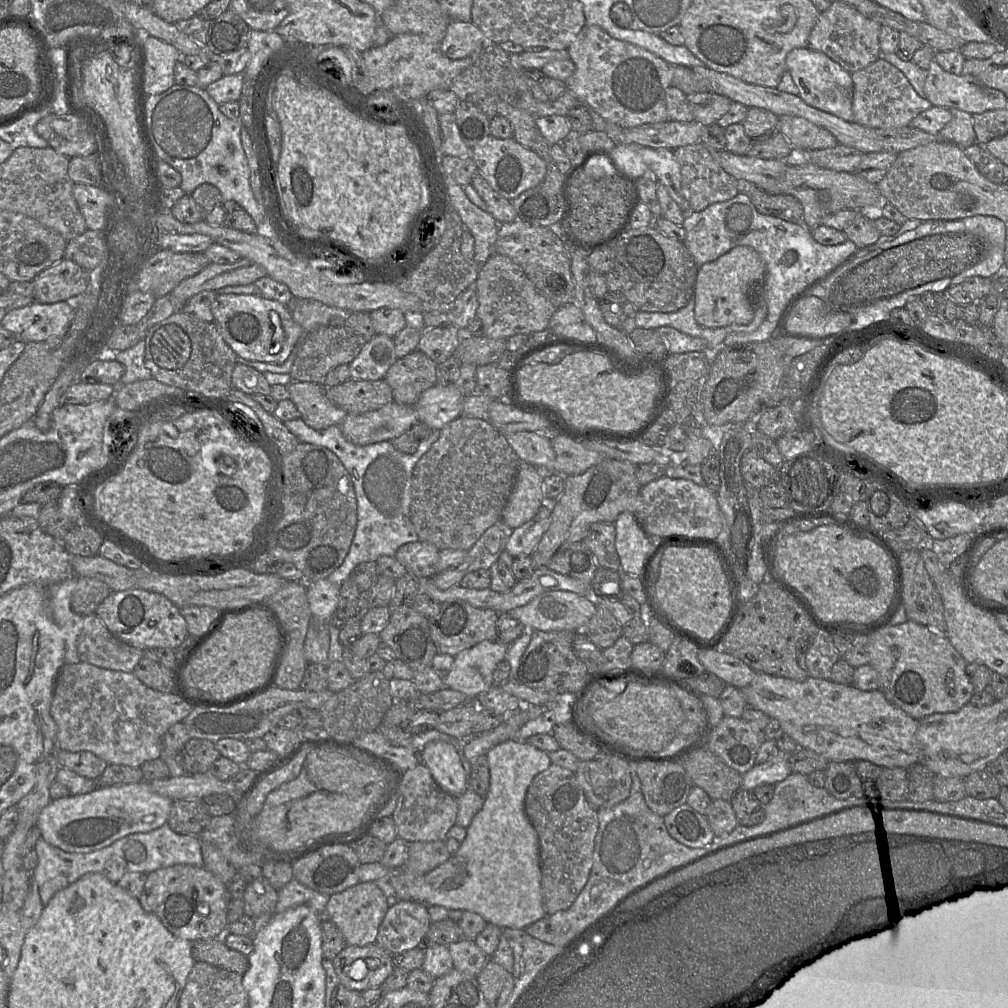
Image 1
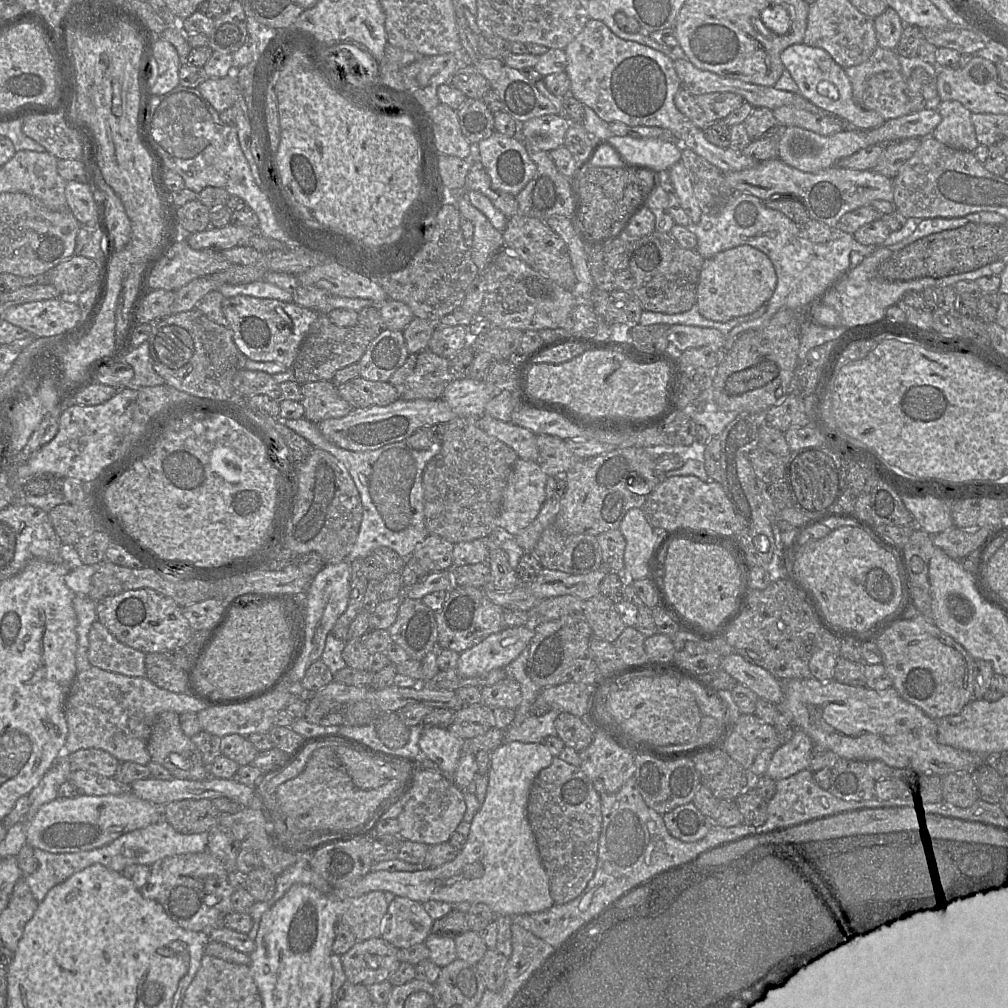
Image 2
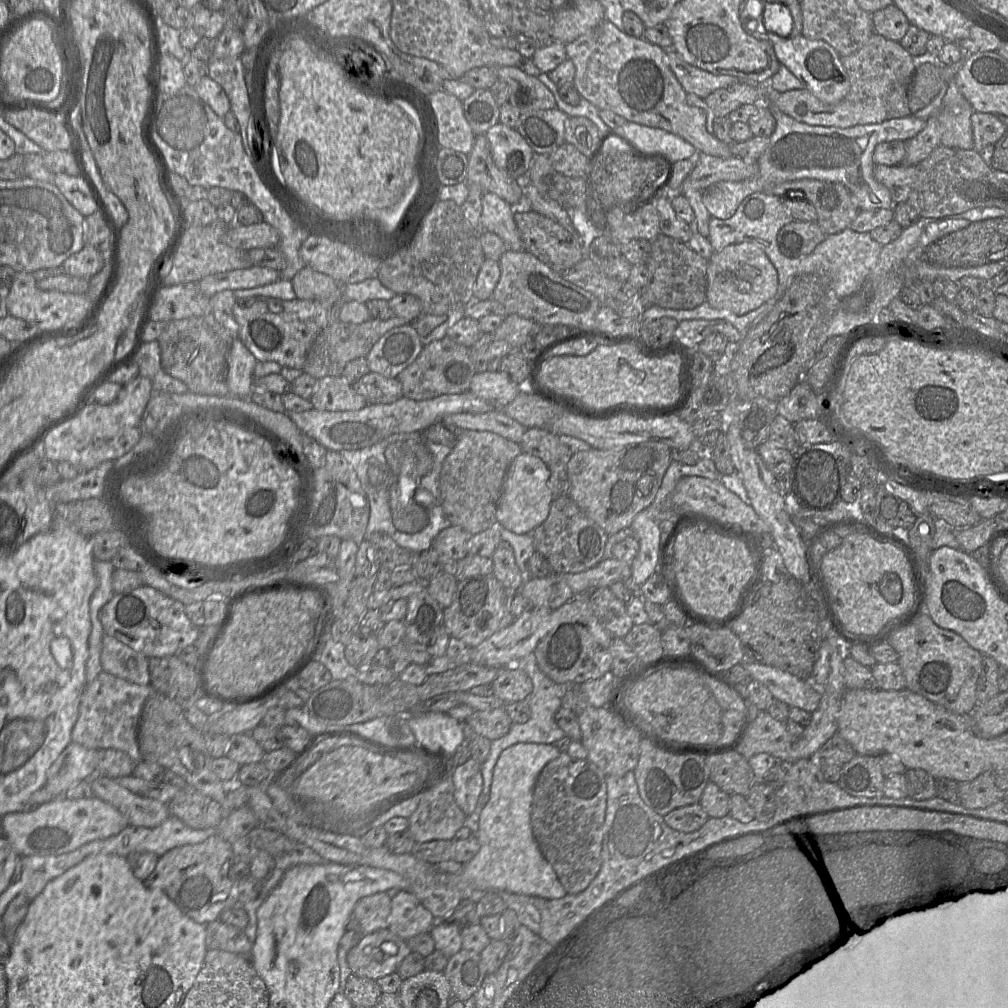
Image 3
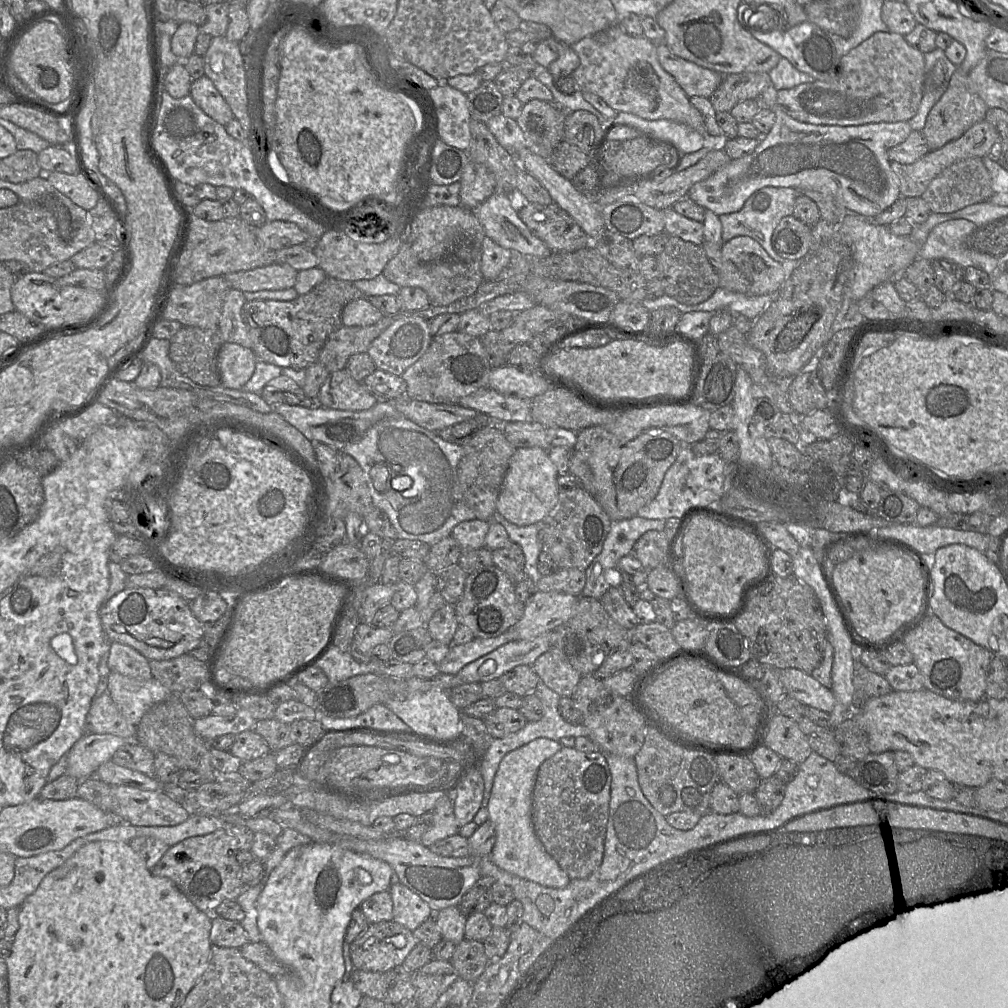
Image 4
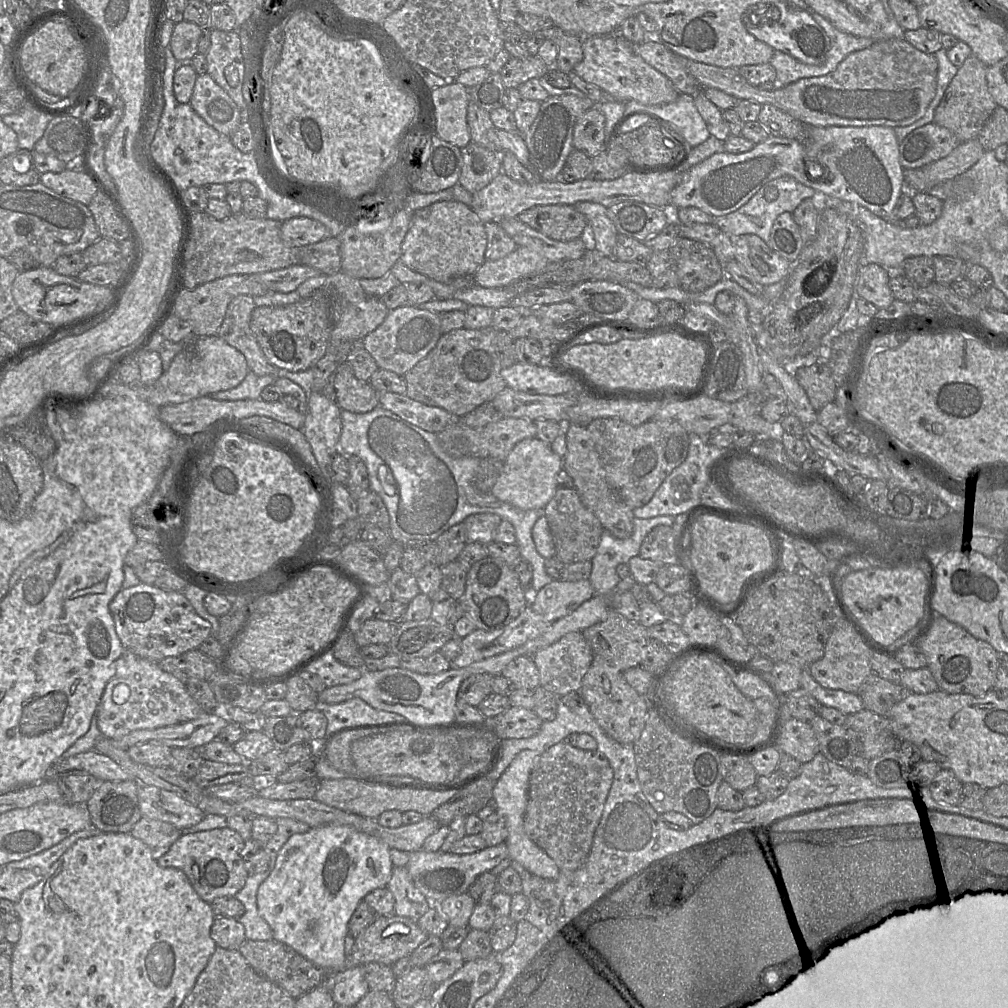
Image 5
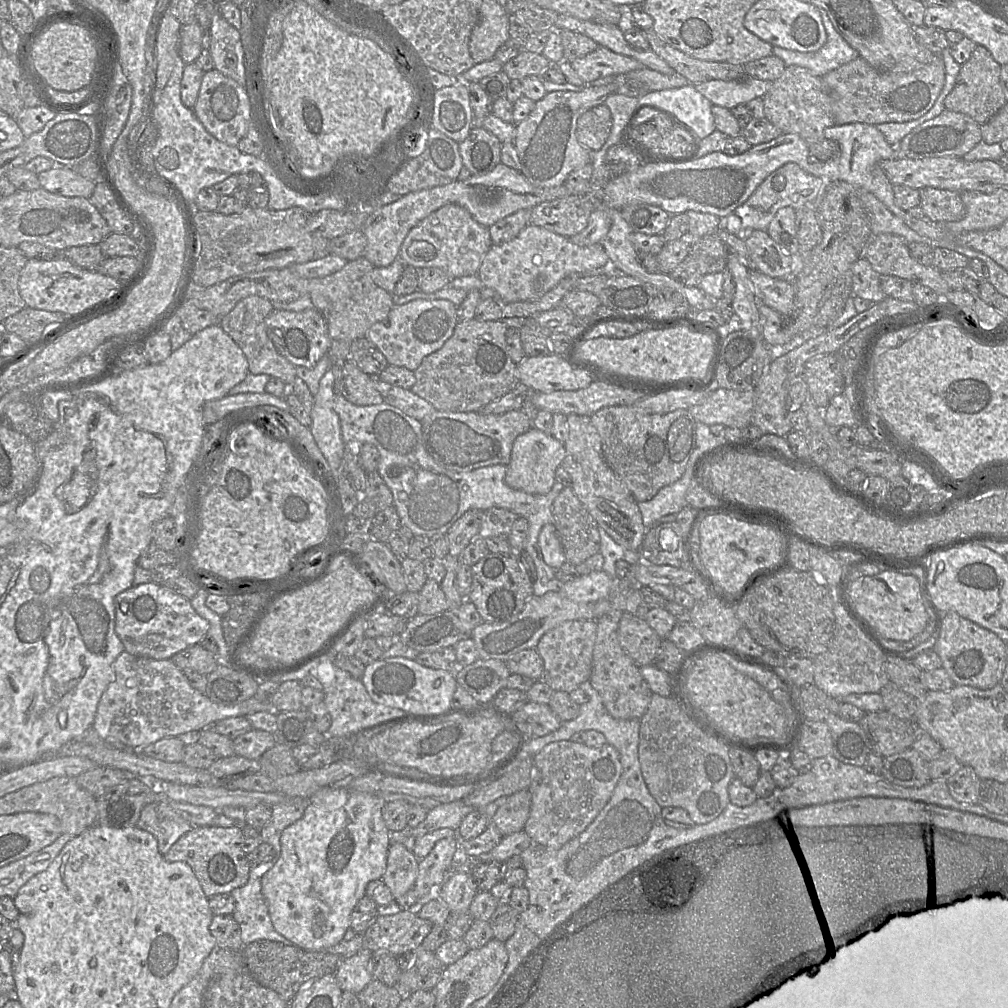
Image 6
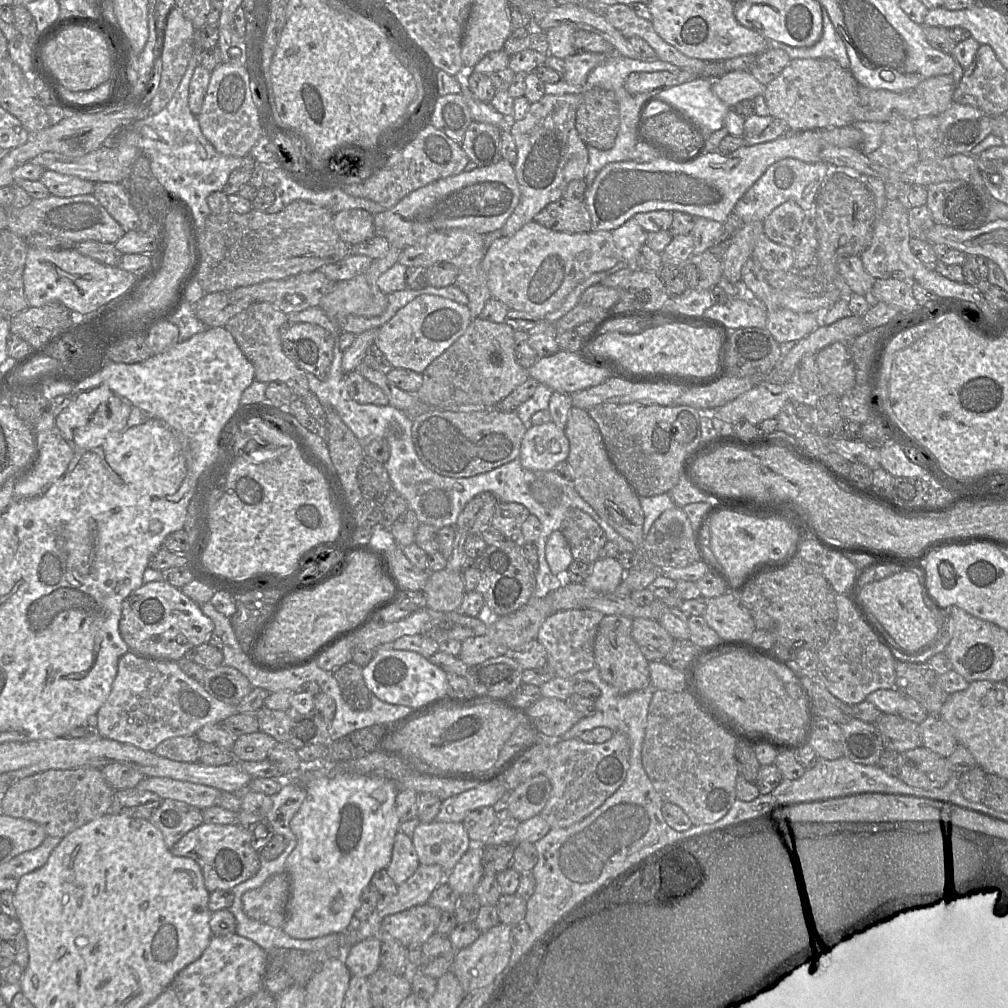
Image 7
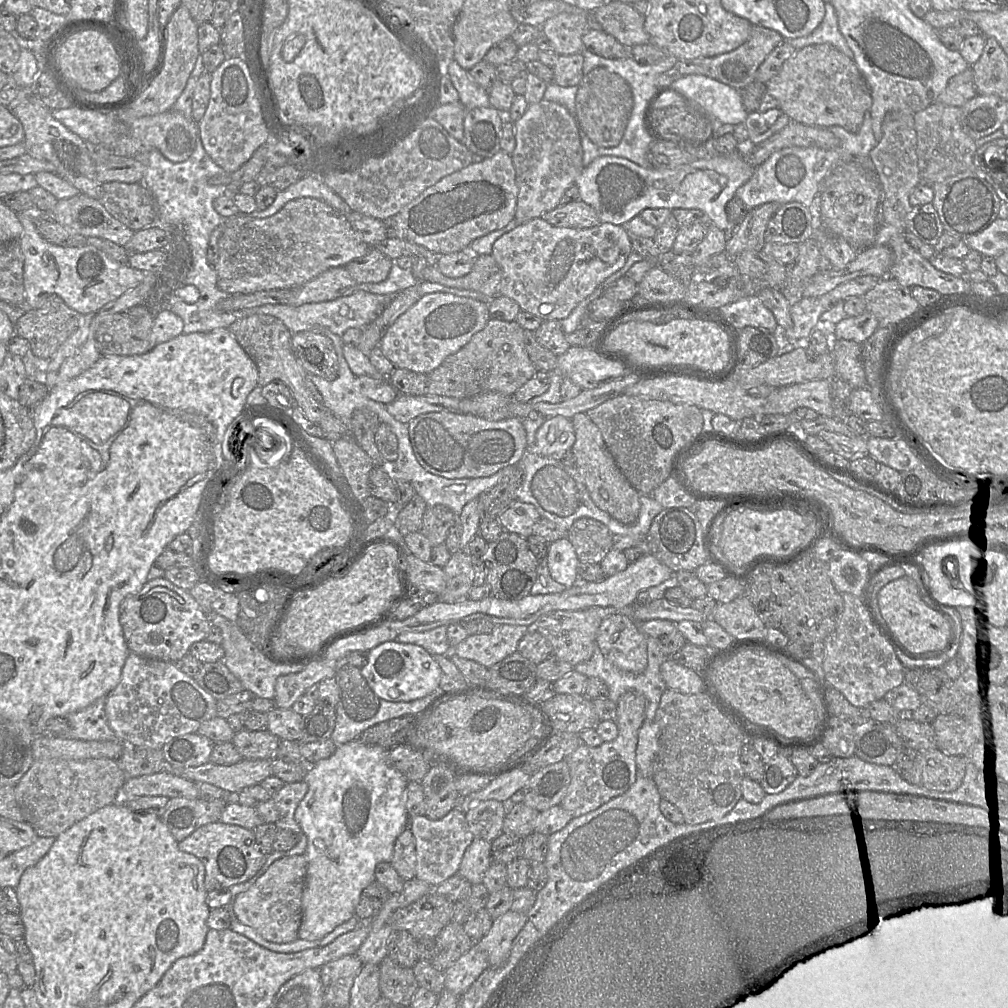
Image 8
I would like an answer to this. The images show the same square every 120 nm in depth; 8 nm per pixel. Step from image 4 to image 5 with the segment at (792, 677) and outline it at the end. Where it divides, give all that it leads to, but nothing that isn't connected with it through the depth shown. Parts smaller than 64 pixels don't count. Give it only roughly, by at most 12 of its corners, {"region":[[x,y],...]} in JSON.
{"region":[[803,669],[800,685],[823,706],[849,715],[864,709],[858,693],[825,688]]}

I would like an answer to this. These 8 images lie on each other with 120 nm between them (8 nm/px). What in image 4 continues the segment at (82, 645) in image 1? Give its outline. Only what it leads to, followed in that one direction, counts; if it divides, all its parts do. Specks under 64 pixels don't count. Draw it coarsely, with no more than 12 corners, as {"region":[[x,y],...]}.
{"region":[[110,642],[111,671],[152,678],[149,660],[132,646]]}

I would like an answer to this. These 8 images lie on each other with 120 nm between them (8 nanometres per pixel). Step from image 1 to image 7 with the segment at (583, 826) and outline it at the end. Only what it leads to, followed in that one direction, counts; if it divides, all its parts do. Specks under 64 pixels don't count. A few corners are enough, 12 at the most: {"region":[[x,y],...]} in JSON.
{"region":[[630,740],[556,743],[539,815],[551,829],[583,820],[623,784]]}

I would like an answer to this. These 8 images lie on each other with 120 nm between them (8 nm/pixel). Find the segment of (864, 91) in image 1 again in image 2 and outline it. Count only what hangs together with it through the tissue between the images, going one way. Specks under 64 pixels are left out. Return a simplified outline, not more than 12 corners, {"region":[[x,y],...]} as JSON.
{"region":[[899,71],[871,76],[862,108],[886,121],[911,111]]}

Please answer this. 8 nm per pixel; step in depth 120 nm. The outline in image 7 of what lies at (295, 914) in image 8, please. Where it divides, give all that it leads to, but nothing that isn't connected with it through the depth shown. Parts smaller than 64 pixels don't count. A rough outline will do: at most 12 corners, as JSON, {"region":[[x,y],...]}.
{"region":[[275,874],[244,893],[253,920],[283,928],[290,884]]}

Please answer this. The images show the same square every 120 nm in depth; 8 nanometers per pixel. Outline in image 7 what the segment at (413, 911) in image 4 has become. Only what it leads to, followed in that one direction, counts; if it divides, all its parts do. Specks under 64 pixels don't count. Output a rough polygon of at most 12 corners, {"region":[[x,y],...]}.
{"region":[[402,832],[394,838],[386,870],[397,885],[419,867],[412,839]]}

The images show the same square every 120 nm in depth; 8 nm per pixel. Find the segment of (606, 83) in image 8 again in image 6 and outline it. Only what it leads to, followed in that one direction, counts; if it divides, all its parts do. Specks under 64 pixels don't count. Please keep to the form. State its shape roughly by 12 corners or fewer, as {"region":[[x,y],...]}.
{"region":[[603,103],[576,123],[577,141],[590,151],[608,139],[612,117]]}

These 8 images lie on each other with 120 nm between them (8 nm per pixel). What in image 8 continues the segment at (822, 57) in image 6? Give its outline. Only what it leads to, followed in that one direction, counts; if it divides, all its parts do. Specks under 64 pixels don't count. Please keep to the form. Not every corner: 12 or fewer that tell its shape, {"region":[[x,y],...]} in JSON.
{"region":[[824,4],[819,26],[806,36],[788,40],[796,51],[828,43],[853,59],[839,30],[833,5]]}

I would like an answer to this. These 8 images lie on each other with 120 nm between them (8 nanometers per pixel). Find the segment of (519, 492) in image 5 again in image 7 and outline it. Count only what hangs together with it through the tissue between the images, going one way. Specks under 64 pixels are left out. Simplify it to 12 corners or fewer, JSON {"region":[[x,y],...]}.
{"region":[[552,421],[523,436],[519,460],[549,471],[569,455],[565,430]]}

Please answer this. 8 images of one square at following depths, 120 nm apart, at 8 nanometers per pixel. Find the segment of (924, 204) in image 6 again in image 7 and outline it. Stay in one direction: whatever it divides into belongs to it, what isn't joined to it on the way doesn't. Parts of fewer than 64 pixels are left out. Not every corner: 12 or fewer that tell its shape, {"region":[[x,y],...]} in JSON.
{"region":[[929,184],[935,224],[975,230],[994,198],[985,184]]}

